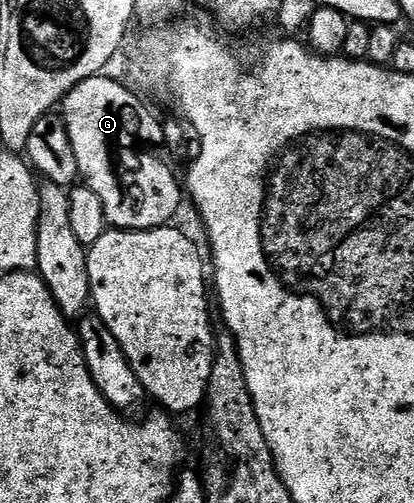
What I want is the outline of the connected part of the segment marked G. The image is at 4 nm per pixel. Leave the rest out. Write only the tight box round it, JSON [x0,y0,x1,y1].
[60,76,184,231]

